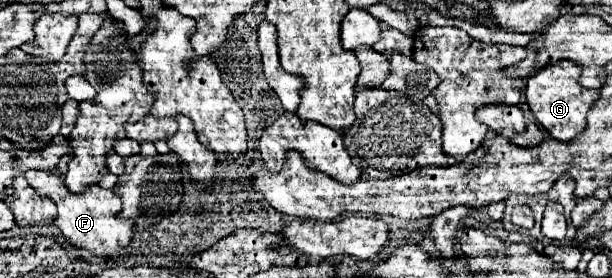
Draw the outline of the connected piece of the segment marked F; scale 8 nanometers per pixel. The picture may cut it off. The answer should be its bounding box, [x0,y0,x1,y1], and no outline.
[25,171,133,259]

